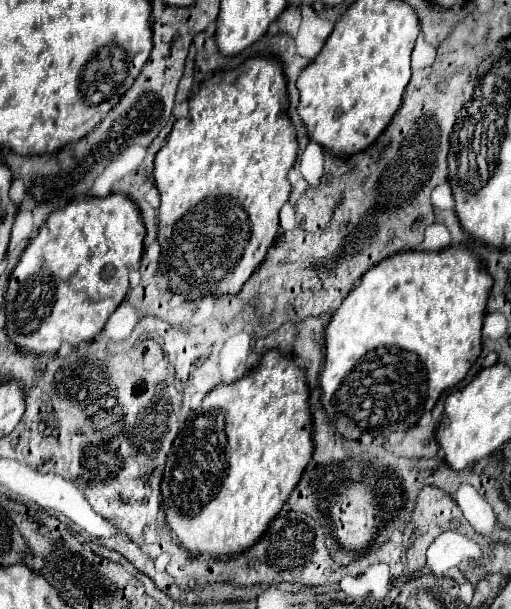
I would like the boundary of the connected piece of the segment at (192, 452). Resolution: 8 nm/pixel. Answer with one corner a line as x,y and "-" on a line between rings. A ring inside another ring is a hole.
269,350
261,364
235,384
217,386
177,434
161,480
163,520
175,532
179,544
193,554
209,554
213,558
241,554
251,548
301,480
313,454
311,430
305,372
293,358
277,350

